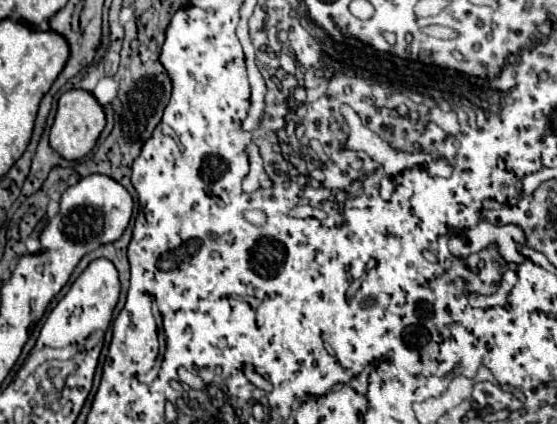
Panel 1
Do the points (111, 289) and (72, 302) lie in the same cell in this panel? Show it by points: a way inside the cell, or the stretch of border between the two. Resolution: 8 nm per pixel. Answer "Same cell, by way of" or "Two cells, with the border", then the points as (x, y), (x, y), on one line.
Same cell, by way of (92, 299)

